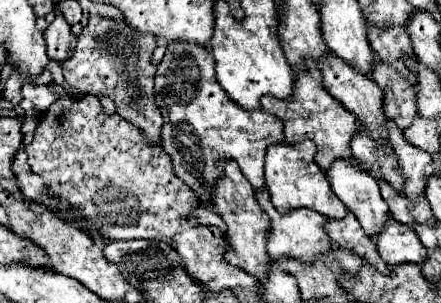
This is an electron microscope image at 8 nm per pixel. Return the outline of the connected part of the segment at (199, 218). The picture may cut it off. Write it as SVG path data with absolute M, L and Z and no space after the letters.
M199 206L199 208L195 208L191 214L189 214L189 218L187 218L189 222L191 222L191 226L217 226L219 230L227 230L227 226L225 226L225 222L219 218L219 214L215 214L213 210L209 210L209 208L205 208L205 206Z

